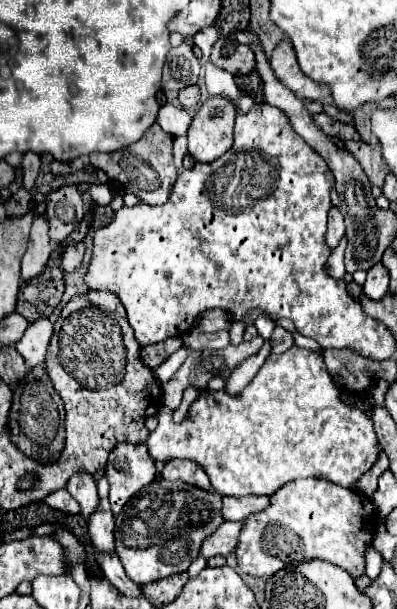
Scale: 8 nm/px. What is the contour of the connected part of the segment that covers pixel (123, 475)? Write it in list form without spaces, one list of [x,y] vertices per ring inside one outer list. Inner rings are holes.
[[[118,443],[110,451],[106,477],[110,486],[108,499],[111,510],[118,515],[128,499],[156,477],[156,463],[148,455],[146,443]]]

